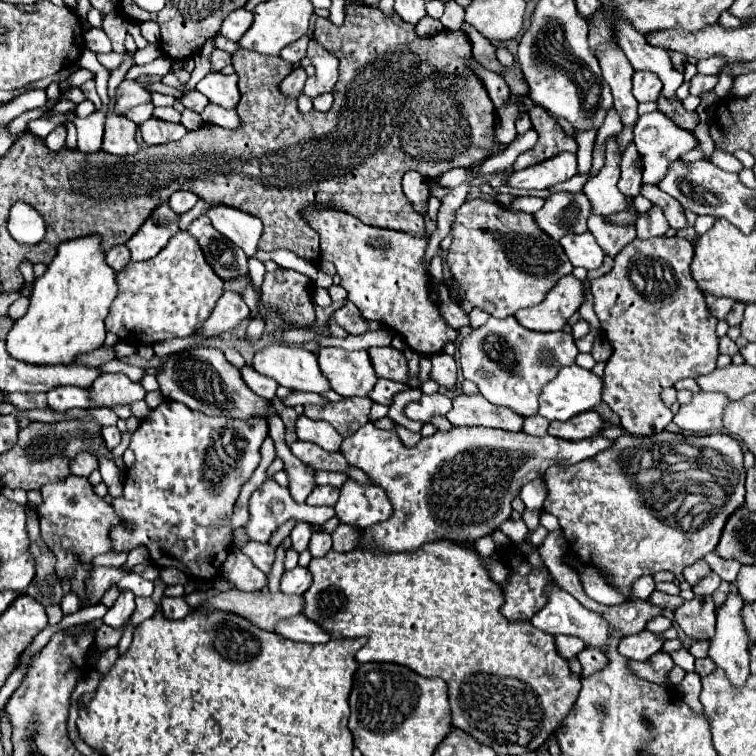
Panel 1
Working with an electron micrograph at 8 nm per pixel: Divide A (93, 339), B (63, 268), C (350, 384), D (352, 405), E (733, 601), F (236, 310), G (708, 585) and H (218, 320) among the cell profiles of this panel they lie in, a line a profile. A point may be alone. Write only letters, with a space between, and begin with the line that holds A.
A B
C
D
E
F H
G

